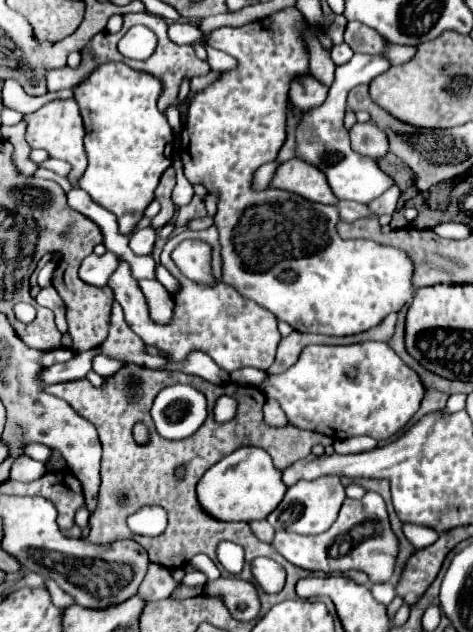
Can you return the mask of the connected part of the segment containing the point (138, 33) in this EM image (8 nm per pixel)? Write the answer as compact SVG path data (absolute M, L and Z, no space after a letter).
M134 26L130 28L122 40L118 42L118 50L136 60L146 60L156 48L156 34L144 26Z

